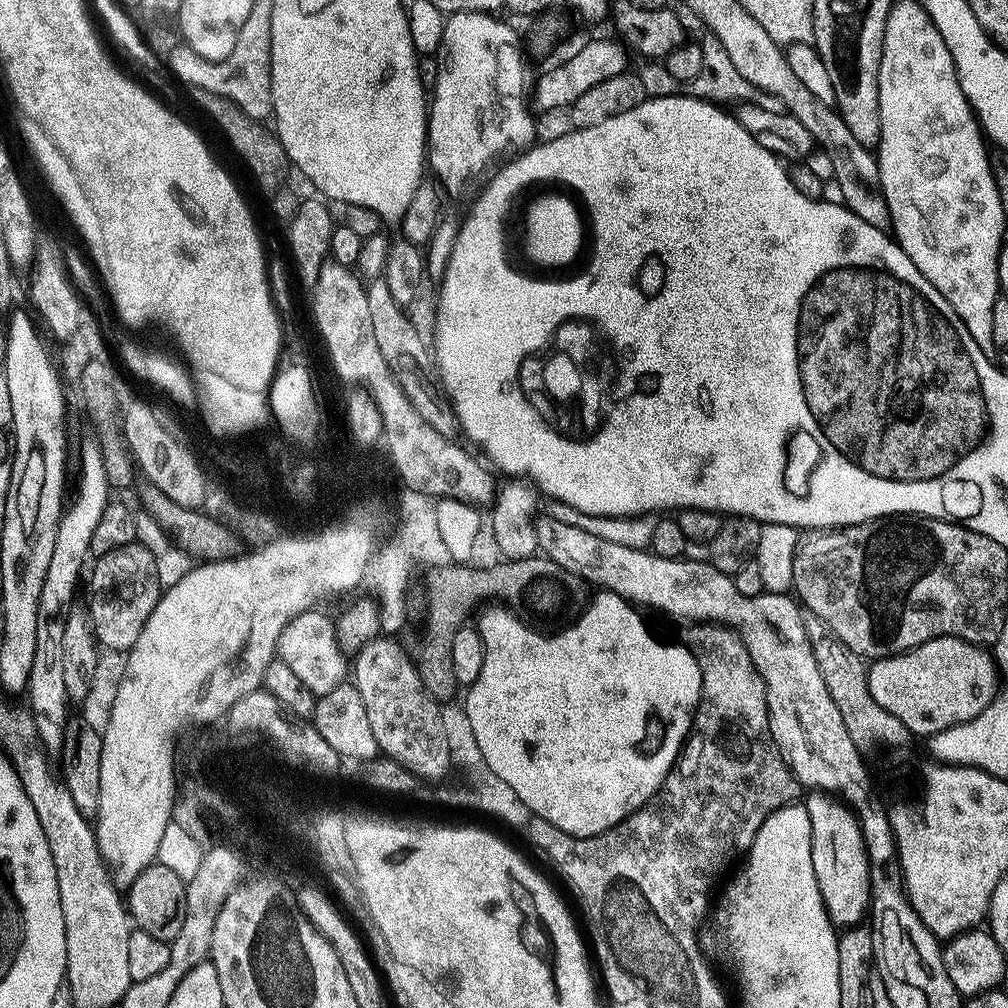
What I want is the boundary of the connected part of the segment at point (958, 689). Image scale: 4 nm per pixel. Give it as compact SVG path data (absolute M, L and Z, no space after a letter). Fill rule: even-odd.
M949 636L926 642L912 652L875 661L868 668L870 694L874 694L874 702L894 714L913 737L937 736L978 718L995 702L1002 681L988 652L991 651L981 645L967 644Z

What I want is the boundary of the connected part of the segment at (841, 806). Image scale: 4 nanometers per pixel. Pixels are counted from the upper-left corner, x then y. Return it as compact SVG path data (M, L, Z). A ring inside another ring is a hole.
M812 794L809 797L806 807L812 827L814 878L818 878L818 890L822 890L822 902L837 929L847 930L863 925L872 907L872 863L868 860L868 842L864 839L861 821L847 804L831 795Z

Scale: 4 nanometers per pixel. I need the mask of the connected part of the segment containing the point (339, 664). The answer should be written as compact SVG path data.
M313 610L298 617L286 630L280 639L278 649L279 663L290 666L302 681L302 686L310 690L317 698L326 694L334 694L334 690L347 685L350 680L350 660L340 648L337 621L323 616L323 611Z

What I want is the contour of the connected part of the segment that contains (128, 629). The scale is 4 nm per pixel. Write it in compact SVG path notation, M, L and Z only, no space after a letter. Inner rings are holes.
M138 542L126 546L122 550L114 550L114 554L106 554L95 561L96 569L92 572L92 631L96 633L96 643L101 649L127 654L142 638L142 630L154 614L162 595L162 582L158 578L158 562L154 562L154 554Z

